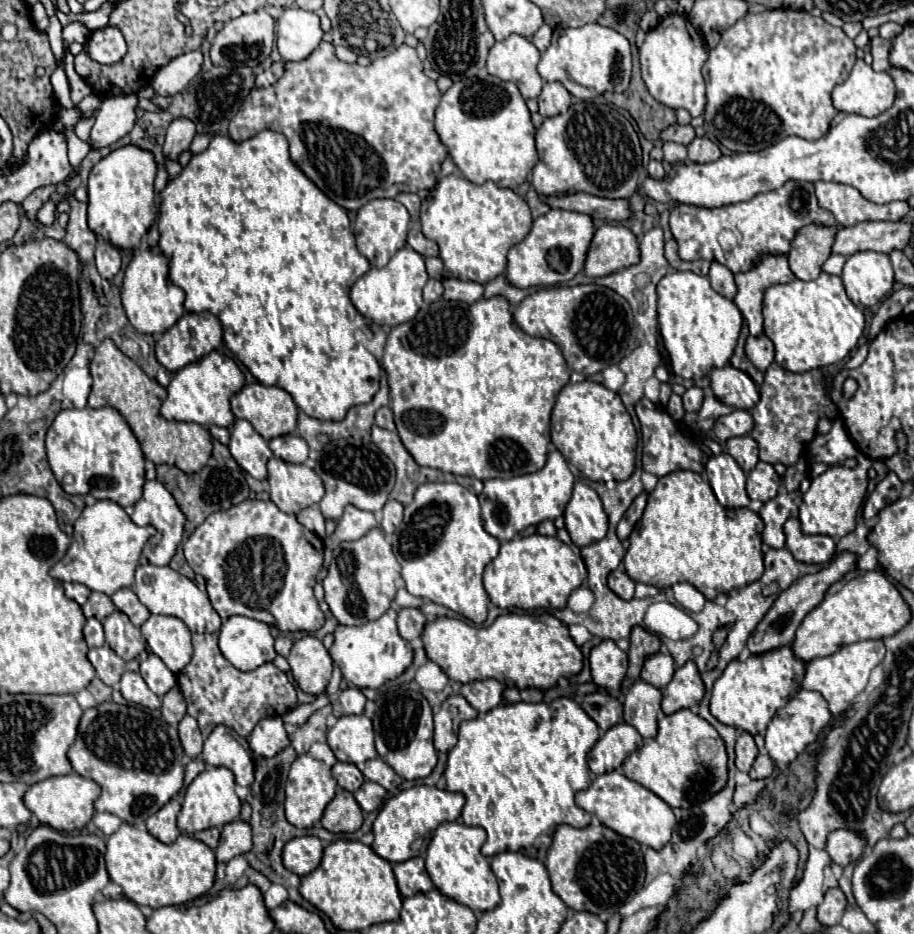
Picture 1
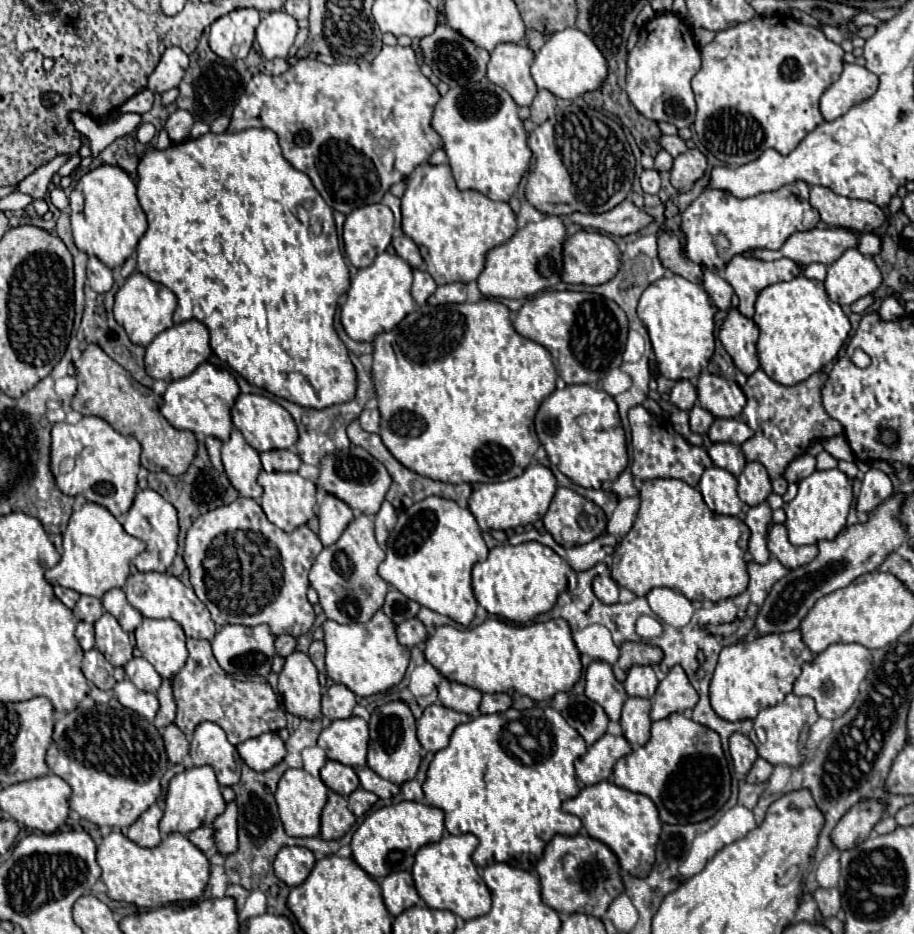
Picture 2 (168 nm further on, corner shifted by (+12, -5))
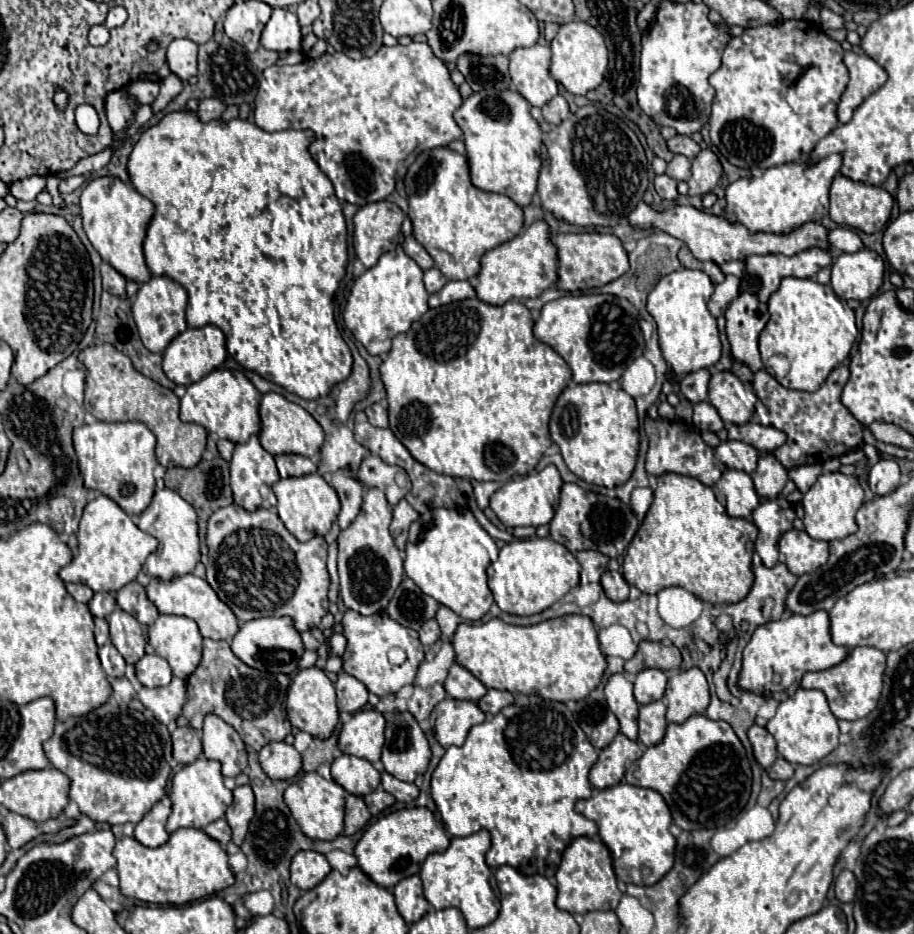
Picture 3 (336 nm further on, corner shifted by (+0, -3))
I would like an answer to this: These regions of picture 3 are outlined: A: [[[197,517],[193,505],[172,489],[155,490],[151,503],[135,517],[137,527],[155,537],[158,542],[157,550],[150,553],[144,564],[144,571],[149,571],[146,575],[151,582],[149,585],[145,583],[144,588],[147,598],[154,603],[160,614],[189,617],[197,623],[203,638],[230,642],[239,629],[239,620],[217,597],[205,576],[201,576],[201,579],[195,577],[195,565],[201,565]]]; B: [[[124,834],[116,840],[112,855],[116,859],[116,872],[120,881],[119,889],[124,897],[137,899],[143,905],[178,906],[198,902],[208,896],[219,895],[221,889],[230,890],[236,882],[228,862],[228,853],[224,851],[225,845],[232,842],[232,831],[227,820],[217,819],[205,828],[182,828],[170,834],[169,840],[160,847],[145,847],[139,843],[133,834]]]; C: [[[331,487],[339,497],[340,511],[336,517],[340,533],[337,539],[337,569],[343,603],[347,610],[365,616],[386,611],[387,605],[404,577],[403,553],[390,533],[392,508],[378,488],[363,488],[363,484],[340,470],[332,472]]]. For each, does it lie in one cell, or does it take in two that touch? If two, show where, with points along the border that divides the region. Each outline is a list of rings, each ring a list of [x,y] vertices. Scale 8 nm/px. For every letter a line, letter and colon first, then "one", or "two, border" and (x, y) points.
A: two, border (194, 573), (189, 572), (168, 579), (151, 575), (148, 577)
B: two, border (201, 830), (214, 838), (223, 848)
C: two, border (366, 488), (362, 494), (362, 502), (358, 513), (340, 531)

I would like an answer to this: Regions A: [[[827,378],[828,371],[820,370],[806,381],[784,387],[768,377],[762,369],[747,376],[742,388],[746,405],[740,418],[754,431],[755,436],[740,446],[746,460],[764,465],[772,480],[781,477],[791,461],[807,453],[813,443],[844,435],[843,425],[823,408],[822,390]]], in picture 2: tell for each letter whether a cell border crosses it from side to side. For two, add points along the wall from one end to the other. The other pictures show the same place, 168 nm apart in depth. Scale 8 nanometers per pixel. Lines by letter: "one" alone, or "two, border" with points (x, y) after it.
A: one

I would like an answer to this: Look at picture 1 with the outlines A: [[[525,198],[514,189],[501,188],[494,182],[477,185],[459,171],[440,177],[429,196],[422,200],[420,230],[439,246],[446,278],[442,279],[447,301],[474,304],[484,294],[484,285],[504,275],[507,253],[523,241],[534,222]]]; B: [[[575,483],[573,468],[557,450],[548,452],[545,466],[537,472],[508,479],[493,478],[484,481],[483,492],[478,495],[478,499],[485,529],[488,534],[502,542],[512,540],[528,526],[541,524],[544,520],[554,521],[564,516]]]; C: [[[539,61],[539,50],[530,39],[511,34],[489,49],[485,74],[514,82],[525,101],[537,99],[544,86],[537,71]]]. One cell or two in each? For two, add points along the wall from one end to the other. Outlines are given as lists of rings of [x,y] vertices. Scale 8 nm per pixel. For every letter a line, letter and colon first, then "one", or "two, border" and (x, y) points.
A: two, border (447, 277), (451, 276), (465, 281), (477, 281), (483, 285)
B: one
C: one

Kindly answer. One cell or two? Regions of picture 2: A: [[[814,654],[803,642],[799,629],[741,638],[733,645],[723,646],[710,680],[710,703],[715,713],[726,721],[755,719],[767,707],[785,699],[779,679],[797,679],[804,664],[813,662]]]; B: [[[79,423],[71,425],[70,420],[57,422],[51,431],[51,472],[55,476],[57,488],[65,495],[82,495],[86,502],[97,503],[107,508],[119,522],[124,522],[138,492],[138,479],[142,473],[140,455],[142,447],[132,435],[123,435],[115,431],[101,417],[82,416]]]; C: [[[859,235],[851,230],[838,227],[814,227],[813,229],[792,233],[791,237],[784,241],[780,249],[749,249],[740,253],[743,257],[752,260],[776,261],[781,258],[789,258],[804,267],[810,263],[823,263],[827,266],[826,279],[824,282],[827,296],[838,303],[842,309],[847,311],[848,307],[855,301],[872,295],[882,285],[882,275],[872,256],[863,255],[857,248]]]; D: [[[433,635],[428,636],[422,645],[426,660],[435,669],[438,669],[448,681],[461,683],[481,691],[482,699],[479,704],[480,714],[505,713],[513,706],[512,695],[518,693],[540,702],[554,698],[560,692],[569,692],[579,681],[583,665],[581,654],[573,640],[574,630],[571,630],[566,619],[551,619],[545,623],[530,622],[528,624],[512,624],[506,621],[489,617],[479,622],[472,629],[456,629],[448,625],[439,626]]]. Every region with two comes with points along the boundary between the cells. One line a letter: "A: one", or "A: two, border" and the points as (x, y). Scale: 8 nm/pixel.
A: one
B: one
C: two, border (855, 248), (847, 248), (827, 266)
D: two, border (482, 694), (485, 692), (506, 692), (511, 696)

